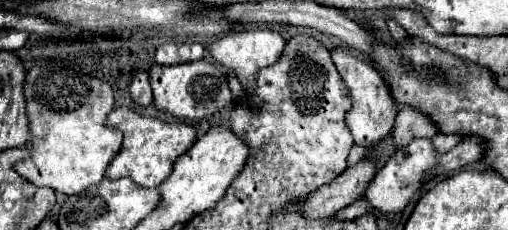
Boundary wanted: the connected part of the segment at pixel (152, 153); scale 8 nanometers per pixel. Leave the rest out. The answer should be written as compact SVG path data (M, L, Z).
M120 106L108 114L106 120L110 126L116 126L124 134L122 150L116 154L116 158L110 162L106 176L108 178L132 178L136 184L152 188L160 186L168 174L172 172L172 166L180 154L184 154L194 142L196 142L196 128L184 122L164 122L154 116L142 116L130 106Z

